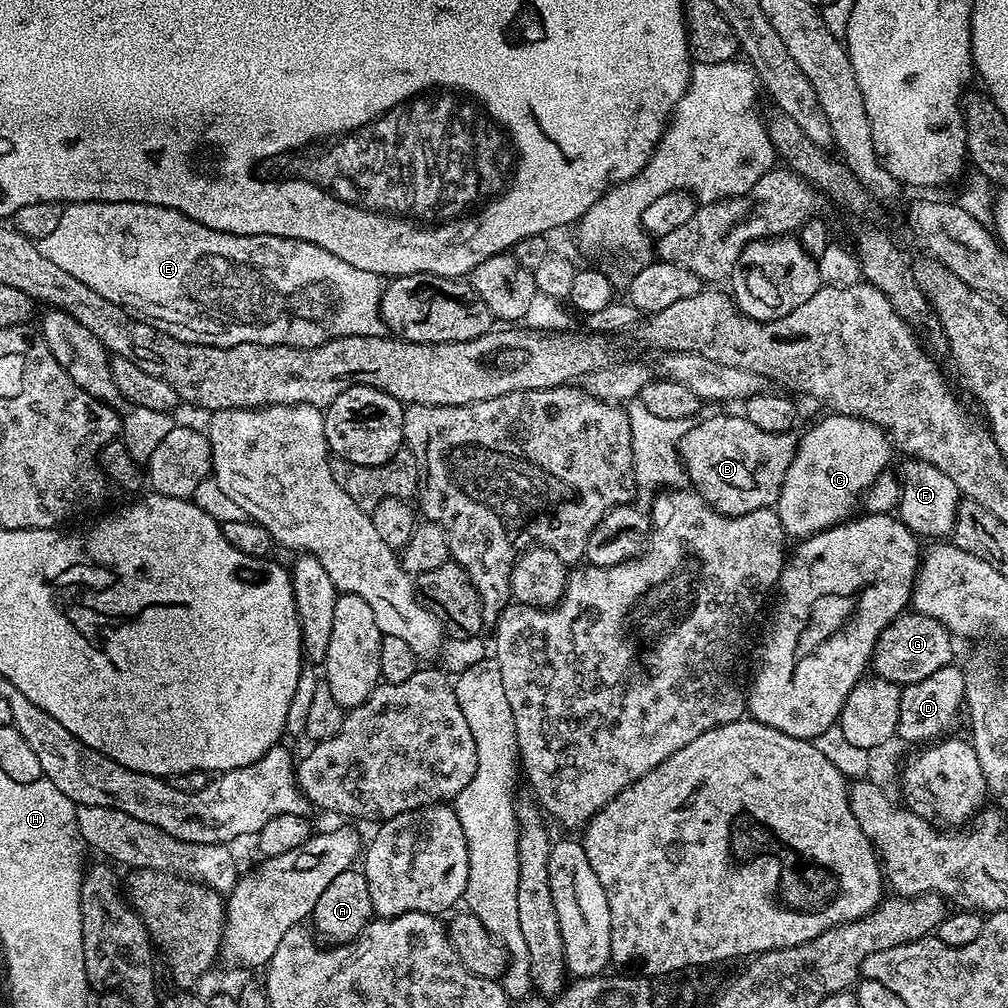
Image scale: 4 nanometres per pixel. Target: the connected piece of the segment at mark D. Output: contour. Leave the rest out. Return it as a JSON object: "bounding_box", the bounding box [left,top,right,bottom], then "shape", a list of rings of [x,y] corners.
{"bounding_box":[896,663,964,746],"shape":[[[951,663],[922,682],[903,685],[896,736],[908,744],[920,744],[916,746],[939,741],[945,734],[951,733],[948,731],[955,726],[959,716],[961,719],[964,707],[964,669]]]}

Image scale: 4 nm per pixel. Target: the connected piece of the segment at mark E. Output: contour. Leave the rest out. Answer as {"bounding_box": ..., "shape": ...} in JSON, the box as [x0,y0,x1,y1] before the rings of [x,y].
{"bounding_box":[38,200,386,348],"shape":[[[81,200],[69,203],[64,209],[58,226],[38,243],[42,254],[46,254],[50,262],[55,262],[57,266],[62,266],[62,270],[74,274],[78,282],[86,282],[86,286],[90,286],[90,290],[98,290],[102,298],[110,298],[112,304],[128,309],[139,319],[151,322],[155,328],[162,329],[166,334],[182,342],[223,348],[239,344],[285,344],[309,348],[339,336],[382,336],[386,332],[384,319],[380,317],[380,295],[384,292],[385,285],[382,277],[370,270],[358,270],[358,266],[350,266],[350,262],[342,262],[338,254],[330,254],[330,250],[322,250],[322,246],[314,246],[314,242],[281,236],[243,236],[222,230],[210,230],[210,226],[202,226],[202,222],[194,222],[194,218],[178,210],[157,204]]]}

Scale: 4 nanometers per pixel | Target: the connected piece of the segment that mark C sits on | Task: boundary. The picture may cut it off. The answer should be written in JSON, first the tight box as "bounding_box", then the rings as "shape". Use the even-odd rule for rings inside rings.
{"bounding_box":[776,413,892,540],"shape":[[[831,413],[816,423],[797,441],[795,456],[786,472],[776,503],[785,533],[791,539],[794,537],[794,540],[801,540],[849,519],[857,511],[855,508],[859,507],[865,490],[877,480],[878,474],[889,467],[890,450],[892,451],[892,443],[887,433],[868,420]]]}

